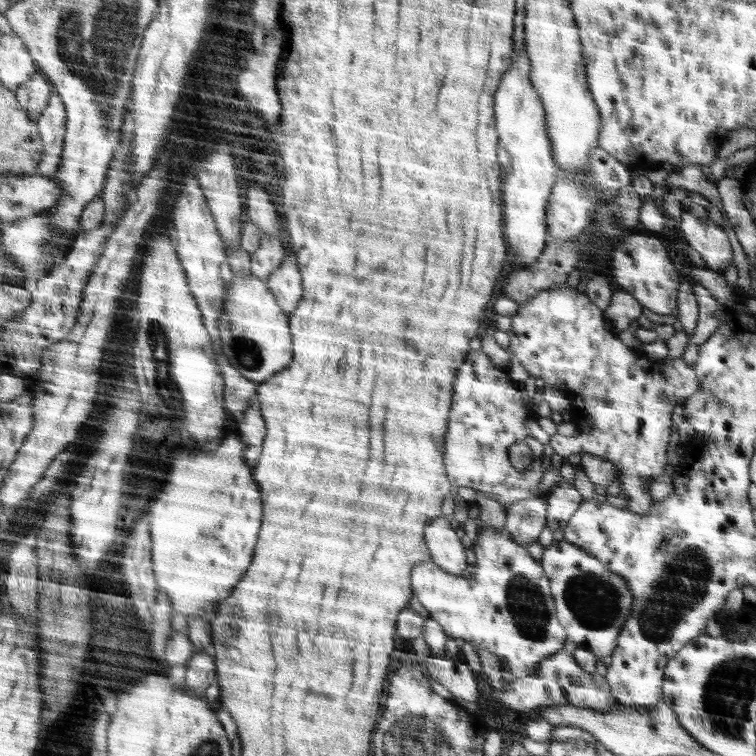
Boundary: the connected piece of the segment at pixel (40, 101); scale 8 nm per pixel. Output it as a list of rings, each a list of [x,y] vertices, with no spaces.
[[[40,74],[32,77],[24,85],[20,85],[16,94],[19,95],[20,106],[37,121],[43,110],[47,108],[46,104],[49,104],[50,94],[53,92],[48,79]]]

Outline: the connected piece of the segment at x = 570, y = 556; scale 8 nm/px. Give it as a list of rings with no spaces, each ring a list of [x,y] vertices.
[[[567,534],[557,536],[554,543],[543,550],[540,562],[550,578],[557,616],[566,629],[568,640],[598,658],[609,659],[635,606],[635,597],[626,579],[608,572],[595,556],[576,546]]]

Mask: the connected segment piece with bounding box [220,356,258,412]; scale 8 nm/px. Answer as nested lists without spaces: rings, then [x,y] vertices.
[[[220,356],[220,368],[224,370],[224,382],[226,386],[226,401],[230,412],[242,412],[248,410],[248,400],[256,397],[257,383],[252,382],[249,378],[242,376],[236,370],[225,356]]]

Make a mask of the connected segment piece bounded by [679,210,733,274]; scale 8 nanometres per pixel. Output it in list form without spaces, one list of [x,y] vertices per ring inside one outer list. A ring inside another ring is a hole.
[[[686,210],[681,214],[680,227],[690,248],[700,254],[704,268],[724,274],[725,268],[733,262],[732,247],[725,229],[717,227],[711,220],[698,219]]]

